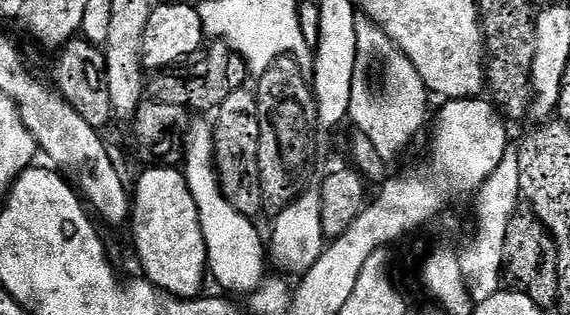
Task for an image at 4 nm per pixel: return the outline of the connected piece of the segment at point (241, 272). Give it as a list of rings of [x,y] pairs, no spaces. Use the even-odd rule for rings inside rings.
[[[194,121],[189,127],[183,147],[183,173],[195,196],[195,208],[199,212],[199,224],[203,228],[203,240],[209,257],[208,273],[222,286],[222,291],[245,290],[252,292],[267,277],[267,246],[263,234],[256,230],[254,219],[243,216],[221,195],[221,182],[217,178],[217,165],[213,162],[213,128],[207,121]]]

